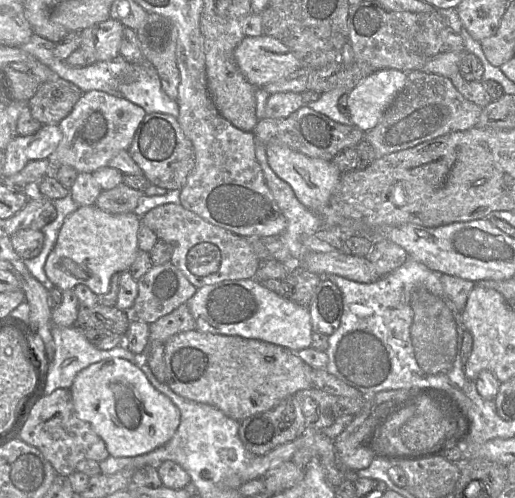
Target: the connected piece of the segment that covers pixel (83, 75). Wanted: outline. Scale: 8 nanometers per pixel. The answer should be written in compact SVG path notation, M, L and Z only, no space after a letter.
M33 34L29 41L20 45L20 47L47 65L58 77L76 85L83 93L92 90L102 91L140 106L146 114L163 113L178 119L179 107L177 101L169 98L163 91L156 69L147 61L130 64L118 56L112 61L96 61L85 67L71 67L65 63L65 60L54 57L54 42L36 34Z

